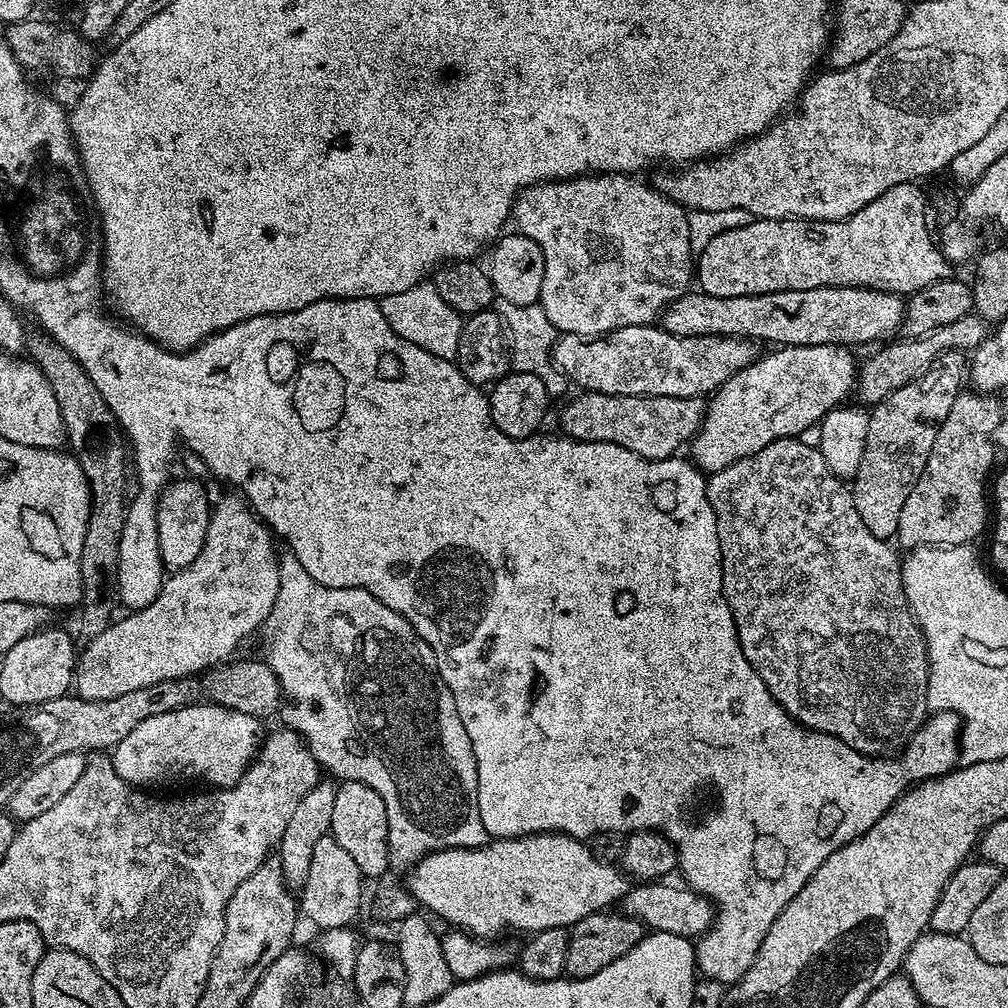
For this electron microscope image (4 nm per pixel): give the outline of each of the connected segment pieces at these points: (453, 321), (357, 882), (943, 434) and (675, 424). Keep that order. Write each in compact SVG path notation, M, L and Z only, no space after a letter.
M421 282L410 286L410 290L402 290L402 294L390 294L379 297L382 318L390 322L390 330L398 334L398 338L406 338L414 346L426 350L443 360L455 361L458 354L458 338L464 329L461 314L442 300L432 282Z
M330 834L318 838L318 842L314 846L314 855L310 861L310 874L306 874L306 882L298 896L298 908L304 916L312 924L317 924L317 929L327 930L330 928L347 928L353 922L352 919L360 912L360 895L364 892L365 881L360 875L357 864L350 858L350 854L346 854L346 850L342 850L342 846L338 846L338 842Z
M964 390L954 406L950 406L950 414L946 414L938 438L934 438L934 450L926 458L926 466L898 517L895 539L900 540L901 549L972 544L983 534L984 523L990 520L990 500L986 495L988 471L992 459L998 455L994 437L1000 419L1006 414L1006 408L996 400L999 399L992 394Z
M581 391L560 412L563 435L582 442L610 442L630 450L647 460L666 460L677 455L680 447L687 445L704 424L705 397L670 398L669 396L615 396Z

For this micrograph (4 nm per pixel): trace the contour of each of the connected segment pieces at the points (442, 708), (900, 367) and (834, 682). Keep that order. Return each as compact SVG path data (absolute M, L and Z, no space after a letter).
M284 554L279 557L280 569L278 570L278 598L274 598L274 606L270 610L268 619L262 625L262 633L268 641L264 644L264 653L262 659L264 663L272 667L272 670L278 682L280 683L280 694L283 700L282 707L278 713L279 719L285 725L291 727L293 732L300 735L301 740L310 750L310 754L316 760L316 763L328 768L333 777L337 781L353 780L354 782L362 782L366 786L370 786L370 790L374 790L374 794L378 794L378 798L382 798L382 802L386 802L386 822L388 823L388 863L393 869L401 868L407 870L412 867L416 861L428 855L429 852L437 852L438 850L446 850L447 848L480 848L483 844L489 843L490 837L486 826L482 826L482 814L478 814L478 770L476 769L476 759L474 758L474 750L470 746L470 734L466 734L466 726L462 726L462 718L458 718L458 706L454 706L454 694L450 694L450 690L446 686L446 682L440 673L436 670L436 655L429 644L424 641L419 634L410 626L410 622L406 618L402 618L402 614L398 614L394 610L390 610L390 606L382 606L382 602L378 602L378 598L374 598L374 594L370 594L361 588L327 588L318 582L314 582L314 578L310 578L310 574L306 574L306 570L302 570L302 562L298 562L298 558L291 554Z
M969 314L958 318L958 322L950 322L950 326L942 326L931 336L914 336L911 338L896 338L883 346L877 347L872 357L858 368L854 396L861 405L875 406L880 404L894 390L902 390L910 382L914 382L921 374L935 365L936 359L943 352L971 353L989 335L989 325L979 316Z
M798 438L770 442L770 446L762 446L758 454L750 454L726 466L726 470L711 473L706 483L720 539L722 590L736 623L740 649L742 654L746 654L750 666L754 666L754 670L762 678L762 682L766 684L772 697L796 723L810 729L811 732L830 734L846 742L846 746L858 750L863 756L888 758L899 753L908 743L908 739L924 723L928 712L926 702L928 647L920 632L920 627L916 625L916 620L912 617L912 611L904 593L900 573L902 560L899 555L896 557L897 549L895 547L892 549L893 545L887 540L874 538L874 534L866 530L862 517L858 515L858 506L854 506L851 487L829 470L819 448L806 446Z

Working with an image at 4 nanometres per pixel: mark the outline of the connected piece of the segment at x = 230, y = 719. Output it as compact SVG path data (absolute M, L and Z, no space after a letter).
M191 704L170 714L146 718L111 749L110 759L118 778L141 790L171 780L205 780L205 785L231 788L256 759L262 743L261 721L217 704Z

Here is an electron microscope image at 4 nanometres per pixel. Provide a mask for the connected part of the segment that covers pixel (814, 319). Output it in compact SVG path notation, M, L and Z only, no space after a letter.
M815 288L814 290L782 290L781 292L771 292L770 294L750 294L749 296L739 296L738 298L718 298L699 290L689 290L682 298L674 301L670 307L665 308L660 314L659 327L664 328L670 334L679 336L742 336L757 342L769 340L772 346L822 346L830 344L833 346L853 346L852 344L872 344L887 341L895 337L901 331L904 323L905 301L897 296L895 292L879 292L873 288Z

